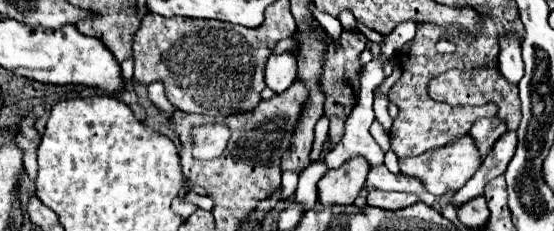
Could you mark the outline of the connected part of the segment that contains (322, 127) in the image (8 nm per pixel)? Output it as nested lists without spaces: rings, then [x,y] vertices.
[[[322,115],[319,118],[314,128],[315,138],[314,138],[312,150],[309,156],[311,162],[318,161],[323,149],[323,144],[328,135],[328,130],[329,130],[329,120],[328,118],[326,118],[326,116]]]

